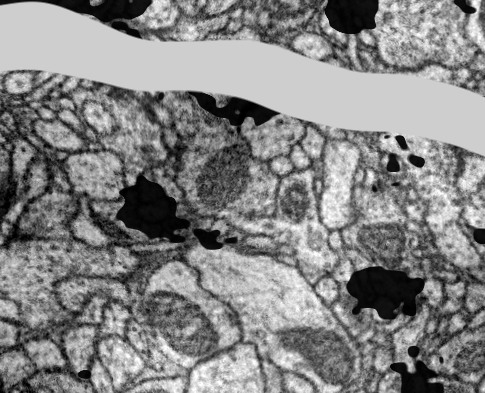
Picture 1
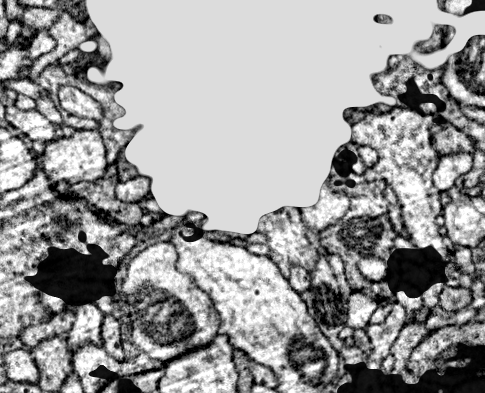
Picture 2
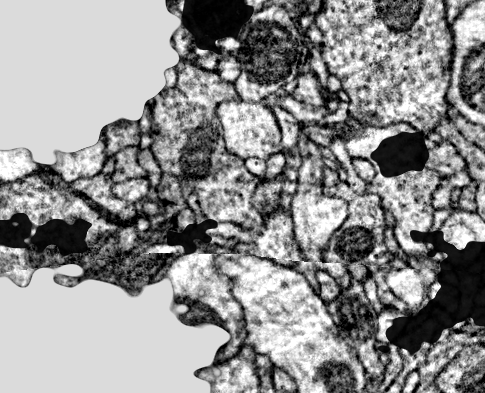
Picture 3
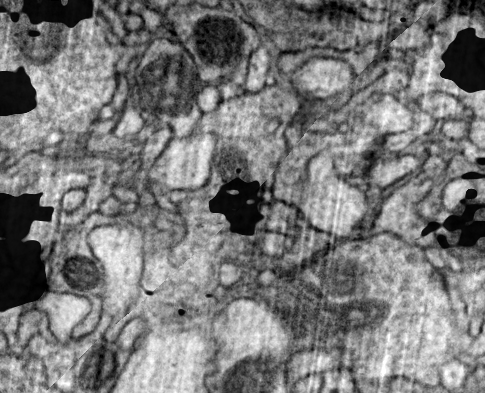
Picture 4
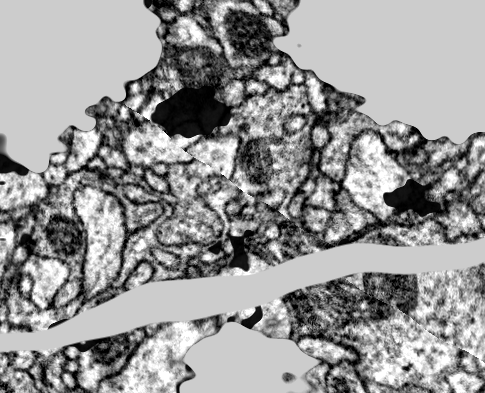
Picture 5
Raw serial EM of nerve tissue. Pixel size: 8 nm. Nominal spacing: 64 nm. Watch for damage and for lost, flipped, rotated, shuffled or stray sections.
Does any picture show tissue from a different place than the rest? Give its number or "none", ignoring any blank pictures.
none

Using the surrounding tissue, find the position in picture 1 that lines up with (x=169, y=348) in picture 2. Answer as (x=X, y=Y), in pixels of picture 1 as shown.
(x=196, y=358)

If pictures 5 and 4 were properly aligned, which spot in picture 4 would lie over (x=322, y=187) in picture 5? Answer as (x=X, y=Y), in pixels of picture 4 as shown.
(x=275, y=211)

